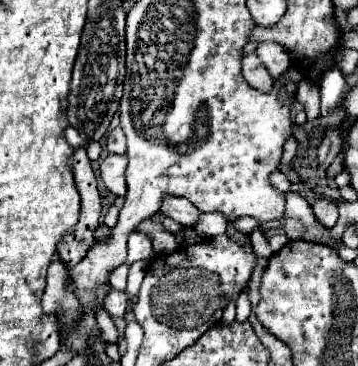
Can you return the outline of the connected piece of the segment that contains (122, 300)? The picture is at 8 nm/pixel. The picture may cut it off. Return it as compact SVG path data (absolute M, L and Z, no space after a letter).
M110 288L110 292L108 292L106 298L104 298L104 310L106 310L112 318L124 316L126 304L128 304L128 292L126 292L126 290Z

